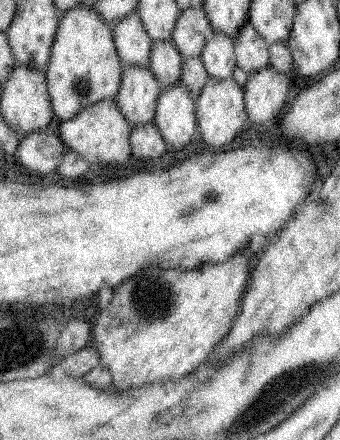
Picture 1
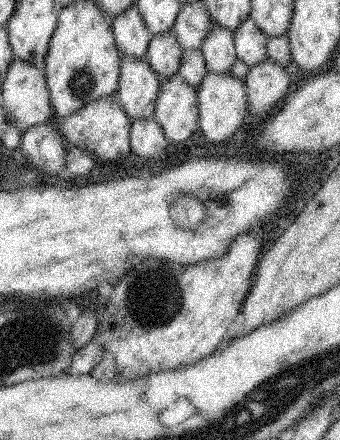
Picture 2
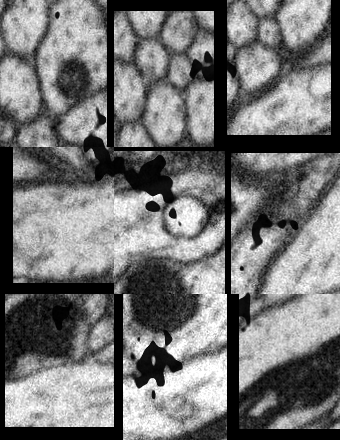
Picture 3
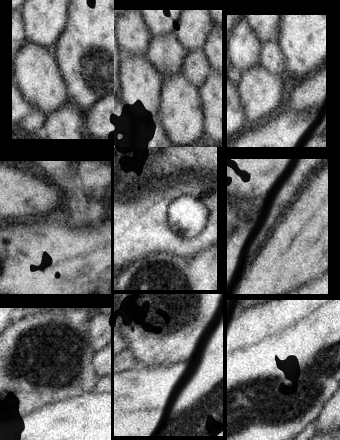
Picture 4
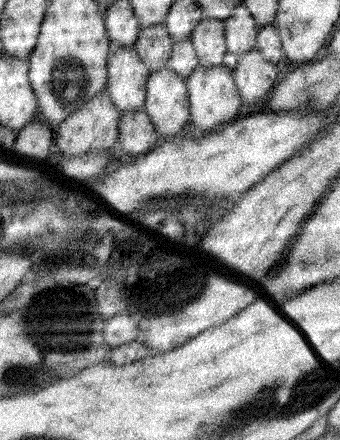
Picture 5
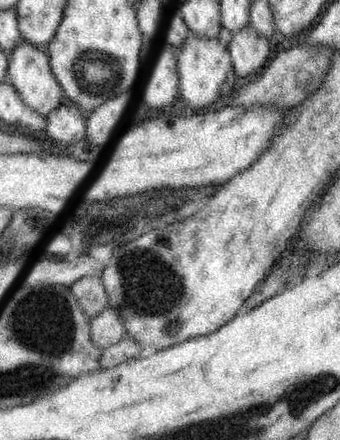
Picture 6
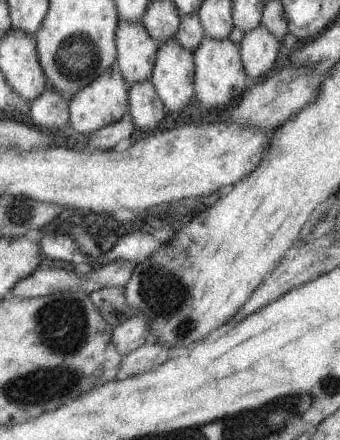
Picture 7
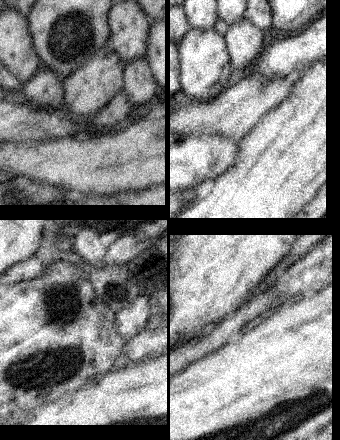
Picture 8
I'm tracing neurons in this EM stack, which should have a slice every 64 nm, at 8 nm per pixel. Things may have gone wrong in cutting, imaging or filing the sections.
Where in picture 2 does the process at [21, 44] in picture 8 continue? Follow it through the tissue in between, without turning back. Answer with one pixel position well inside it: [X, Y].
[24, 96]

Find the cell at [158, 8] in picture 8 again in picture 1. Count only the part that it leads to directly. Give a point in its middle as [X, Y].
[165, 64]

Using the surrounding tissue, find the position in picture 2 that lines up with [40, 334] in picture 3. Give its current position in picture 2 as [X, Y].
[35, 347]

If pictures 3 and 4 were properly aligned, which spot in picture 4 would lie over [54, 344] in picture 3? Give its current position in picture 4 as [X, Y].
[53, 375]

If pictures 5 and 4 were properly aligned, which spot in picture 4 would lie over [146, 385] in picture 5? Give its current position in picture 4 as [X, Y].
[144, 392]

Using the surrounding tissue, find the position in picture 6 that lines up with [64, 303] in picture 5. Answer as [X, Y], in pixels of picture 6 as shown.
[40, 308]

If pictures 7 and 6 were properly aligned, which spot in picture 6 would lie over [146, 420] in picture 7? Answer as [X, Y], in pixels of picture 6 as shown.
[137, 415]

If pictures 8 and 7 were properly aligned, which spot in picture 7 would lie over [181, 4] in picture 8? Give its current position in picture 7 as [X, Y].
[195, 6]

